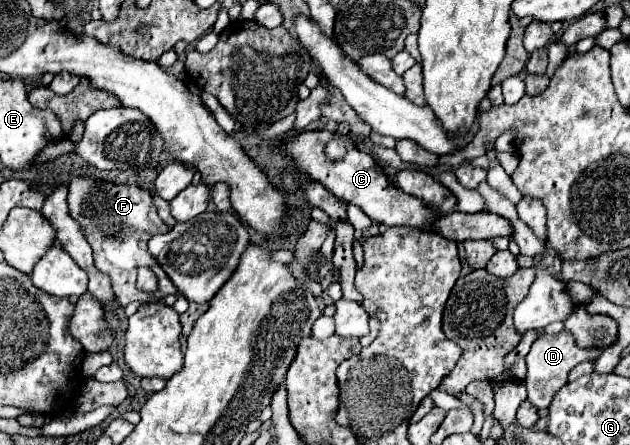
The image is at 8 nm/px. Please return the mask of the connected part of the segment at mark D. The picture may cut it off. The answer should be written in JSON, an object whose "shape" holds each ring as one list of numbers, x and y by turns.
{"shape":[[560,332,558,336,550,336,550,334,544,334,540,336,534,344,532,344,532,350,528,352,526,356,526,362,528,362,528,374,526,374,526,388,528,388,528,400,536,406,536,408,548,408,554,394,568,382,568,372,584,362,584,360,596,360,600,356,600,348,590,348,590,350,582,350,576,346,574,342,574,336,570,332]]}

